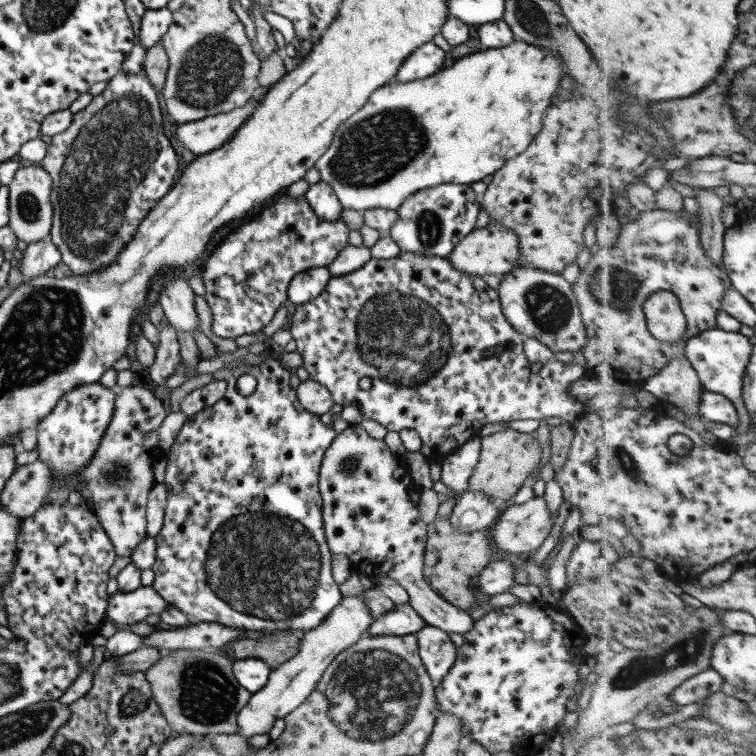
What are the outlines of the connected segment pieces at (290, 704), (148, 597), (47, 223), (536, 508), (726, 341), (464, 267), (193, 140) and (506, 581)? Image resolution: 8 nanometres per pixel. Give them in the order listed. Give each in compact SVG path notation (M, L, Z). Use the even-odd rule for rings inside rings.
M361 592L354 596L342 596L341 602L333 607L315 628L300 633L297 654L271 669L267 682L255 693L250 693L247 703L236 715L237 735L248 739L250 736L268 734L277 719L283 719L298 708L314 691L315 683L337 653L356 643L370 626L371 614L361 602Z
M141 585L139 588L130 592L115 592L108 596L107 608L105 609L104 621L112 624L121 624L121 626L129 626L137 624L144 620L149 614L159 614L167 609L169 602L165 602L150 586Z
M37 164L18 168L8 188L8 224L18 241L34 244L50 235L53 213L50 200L51 177Z
M533 496L501 513L498 521L489 528L491 546L509 554L529 556L549 536L551 528L553 519L543 498Z
M714 328L697 333L687 339L685 354L693 363L698 377L707 391L723 394L730 398L739 412L745 409L744 378L748 374L749 362L752 359L753 342L749 337L743 336L739 331L727 332L722 328Z
M489 222L479 230L473 230L464 240L461 240L453 251L446 257L455 271L472 275L483 276L493 274L503 276L519 266L518 243L511 231L507 231L499 224Z
M263 91L259 96L245 102L241 108L235 108L231 112L221 112L201 120L177 125L175 130L177 142L181 142L181 146L195 156L204 155L221 147L221 144L231 138L237 127L247 119L247 115L253 113L254 103L257 103L261 96Z
M507 560L489 561L487 566L479 572L479 580L475 584L475 591L489 597L493 594L507 592L511 586L515 586L513 581L513 566Z

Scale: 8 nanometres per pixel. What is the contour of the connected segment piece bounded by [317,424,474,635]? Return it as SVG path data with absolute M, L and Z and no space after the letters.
M348 425L347 428L344 428L341 432L338 432L331 440L331 444L325 449L324 455L322 456L319 470L318 470L318 493L321 497L321 516L323 523L323 532L325 537L325 542L329 551L332 552L333 555L343 555L347 556L347 558L351 561L351 564L354 567L356 572L361 571L363 574L366 574L369 578L375 578L377 576L388 576L392 578L406 590L408 594L408 603L411 605L411 608L417 612L423 621L426 622L427 625L435 626L435 628L439 628L439 630L443 630L443 632L453 632L453 634L465 634L465 632L469 632L471 628L473 628L474 620L471 619L471 616L466 611L462 611L459 608L455 608L449 602L445 602L436 592L433 592L432 588L429 588L427 581L423 578L422 568L423 568L423 554L424 548L426 544L427 538L427 525L425 522L421 521L419 518L419 494L421 492L421 488L414 484L413 479L408 474L405 462L402 457L395 455L395 453L391 452L387 445L384 443L383 439L374 439L371 438L361 425Z

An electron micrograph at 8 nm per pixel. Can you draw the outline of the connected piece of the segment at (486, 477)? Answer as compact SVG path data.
M510 428L480 438L480 450L477 464L471 470L468 490L485 493L494 503L513 498L517 490L525 483L529 473L538 466L541 448L528 433Z

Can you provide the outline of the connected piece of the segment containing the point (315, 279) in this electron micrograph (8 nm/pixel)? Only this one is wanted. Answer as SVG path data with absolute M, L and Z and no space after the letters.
M313 268L298 273L286 289L286 298L296 306L305 304L321 294L331 276L327 268Z

